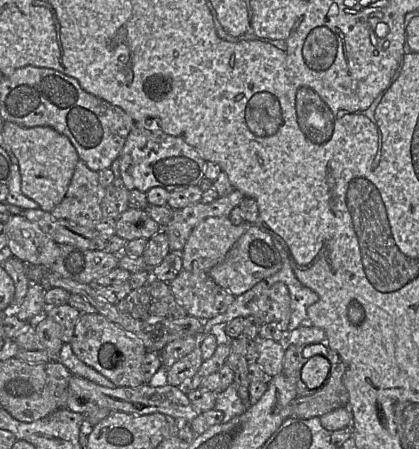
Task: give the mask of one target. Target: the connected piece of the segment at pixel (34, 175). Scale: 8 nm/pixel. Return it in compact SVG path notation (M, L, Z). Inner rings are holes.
M4 122L3 140L15 155L21 175L21 192L38 204L40 210L50 212L65 197L76 165L80 160L70 140L48 126L22 127Z

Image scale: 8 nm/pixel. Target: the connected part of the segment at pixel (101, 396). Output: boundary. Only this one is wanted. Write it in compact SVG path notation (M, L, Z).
M72 375L69 381L69 392L66 407L76 413L109 409L136 415L148 415L161 413L174 419L184 419L190 423L199 413L190 403L187 395L179 387L169 384L153 387L146 383L136 387L109 388L96 384L86 378Z

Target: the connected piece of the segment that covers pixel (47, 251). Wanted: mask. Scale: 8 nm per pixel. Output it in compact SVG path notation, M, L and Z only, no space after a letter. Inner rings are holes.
M20 214L9 217L4 223L3 233L7 236L7 248L10 254L26 265L50 265L60 255L60 245L47 236L37 223L29 221Z

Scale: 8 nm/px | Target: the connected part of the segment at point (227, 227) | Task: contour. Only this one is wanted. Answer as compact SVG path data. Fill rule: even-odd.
M209 217L201 221L191 232L181 252L183 269L186 271L208 271L225 258L238 239L252 226L244 221L234 225L229 217Z

